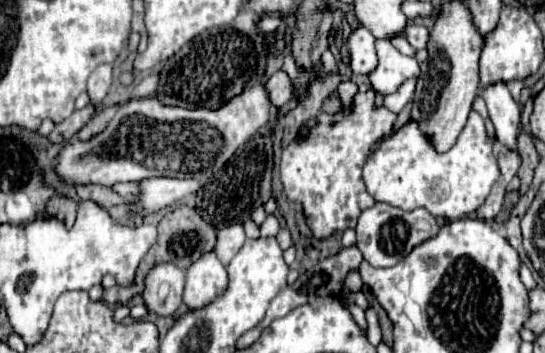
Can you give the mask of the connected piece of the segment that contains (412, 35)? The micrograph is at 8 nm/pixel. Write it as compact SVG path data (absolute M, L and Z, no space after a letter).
M408 25L406 27L406 39L410 41L412 47L424 49L428 45L428 39L430 39L430 29L424 25Z

